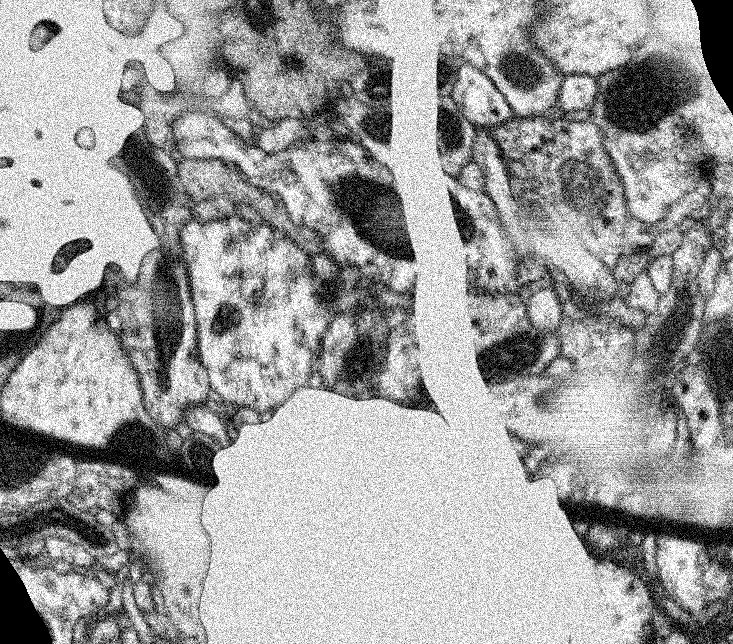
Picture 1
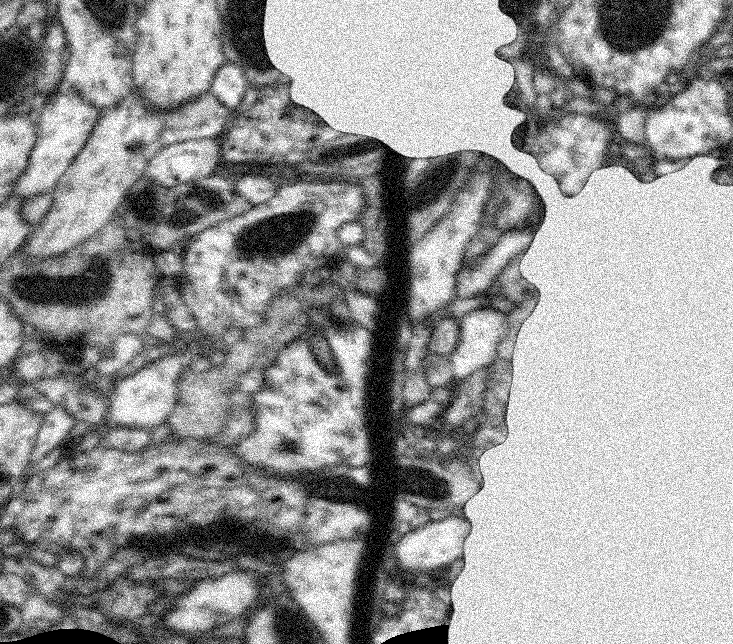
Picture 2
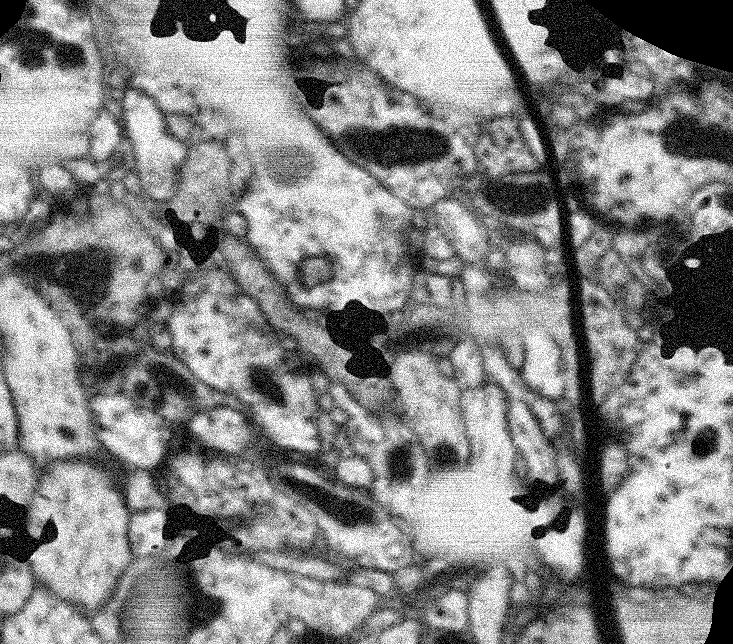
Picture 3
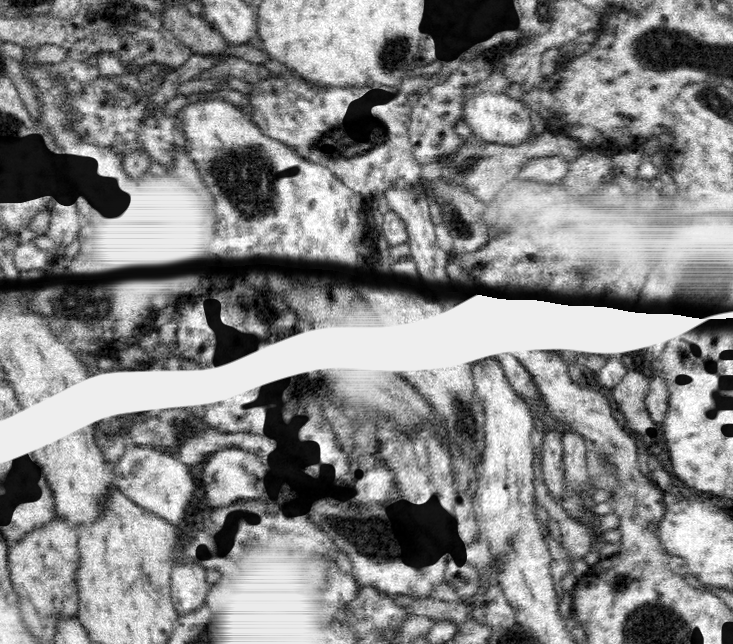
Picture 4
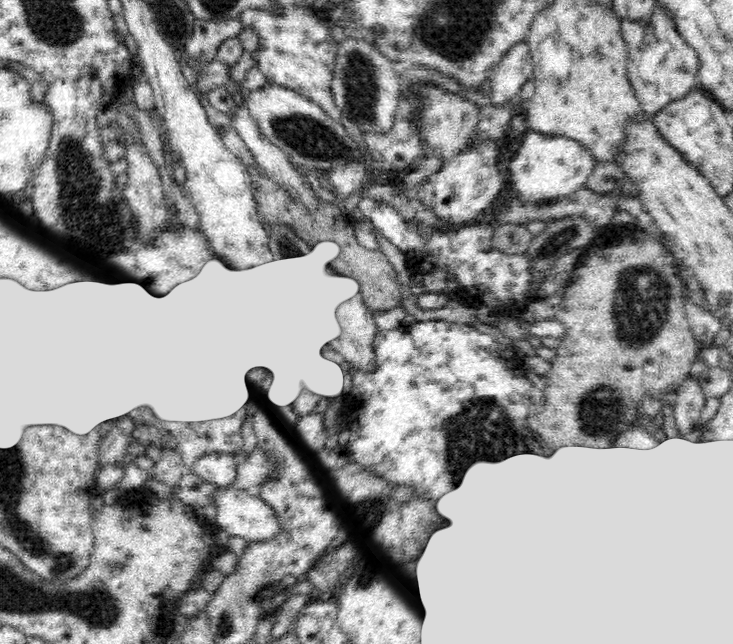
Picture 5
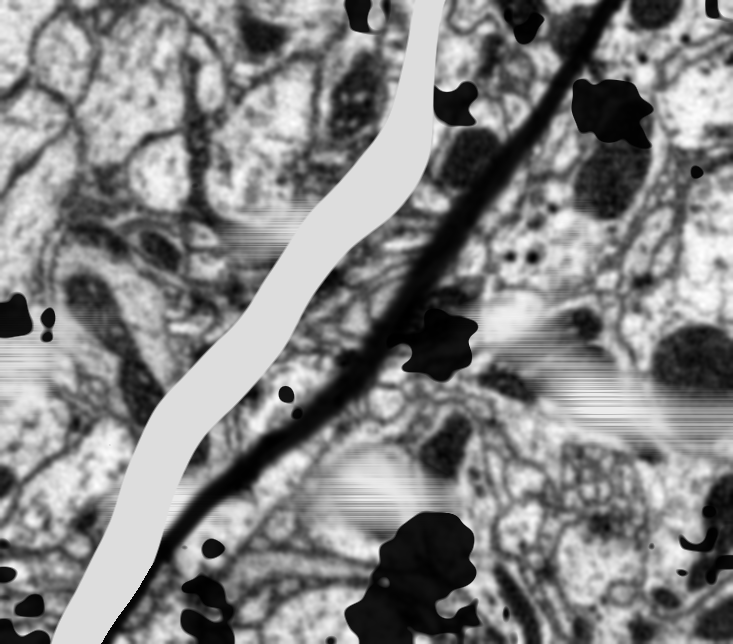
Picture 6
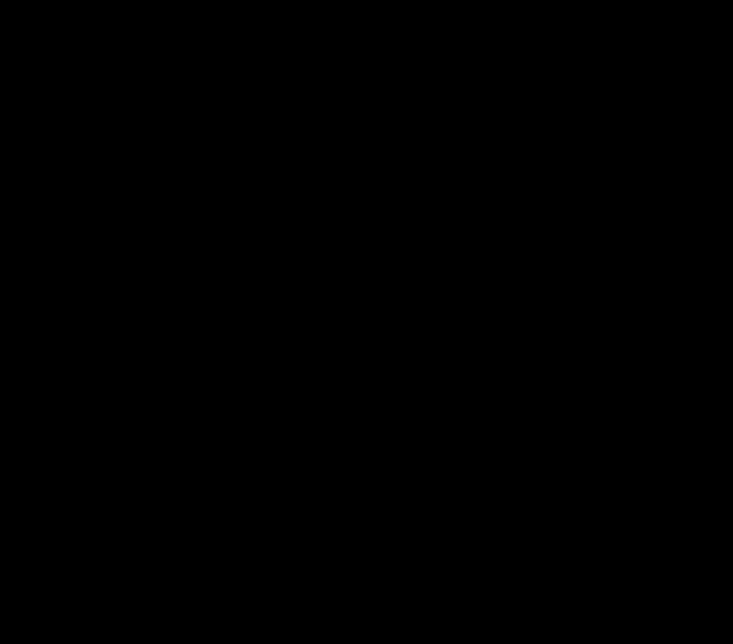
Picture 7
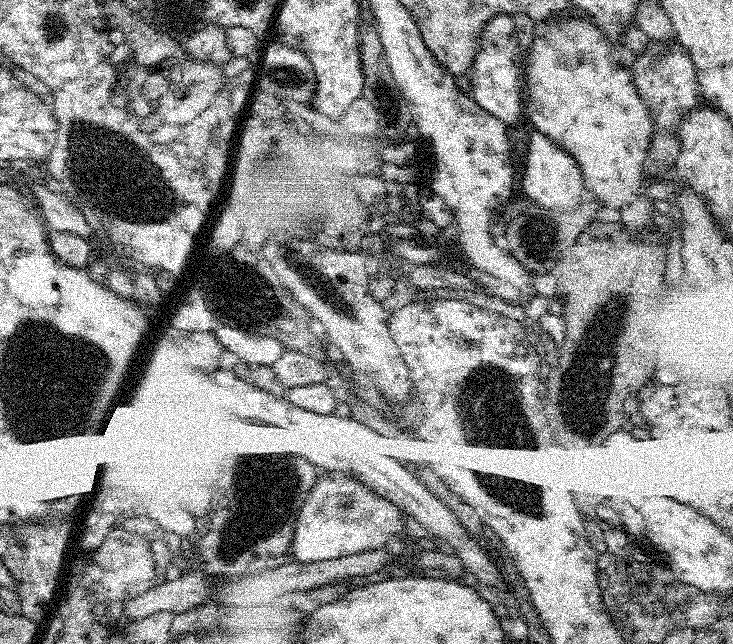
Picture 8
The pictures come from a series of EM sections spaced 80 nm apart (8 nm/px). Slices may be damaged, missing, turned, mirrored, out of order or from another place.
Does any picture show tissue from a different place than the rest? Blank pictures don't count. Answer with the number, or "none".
none

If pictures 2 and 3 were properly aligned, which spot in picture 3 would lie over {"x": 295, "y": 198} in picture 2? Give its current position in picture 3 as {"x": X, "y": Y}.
{"x": 263, "y": 421}

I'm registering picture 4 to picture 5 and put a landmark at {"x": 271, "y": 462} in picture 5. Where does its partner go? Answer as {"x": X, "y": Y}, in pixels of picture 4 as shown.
{"x": 472, "y": 174}

